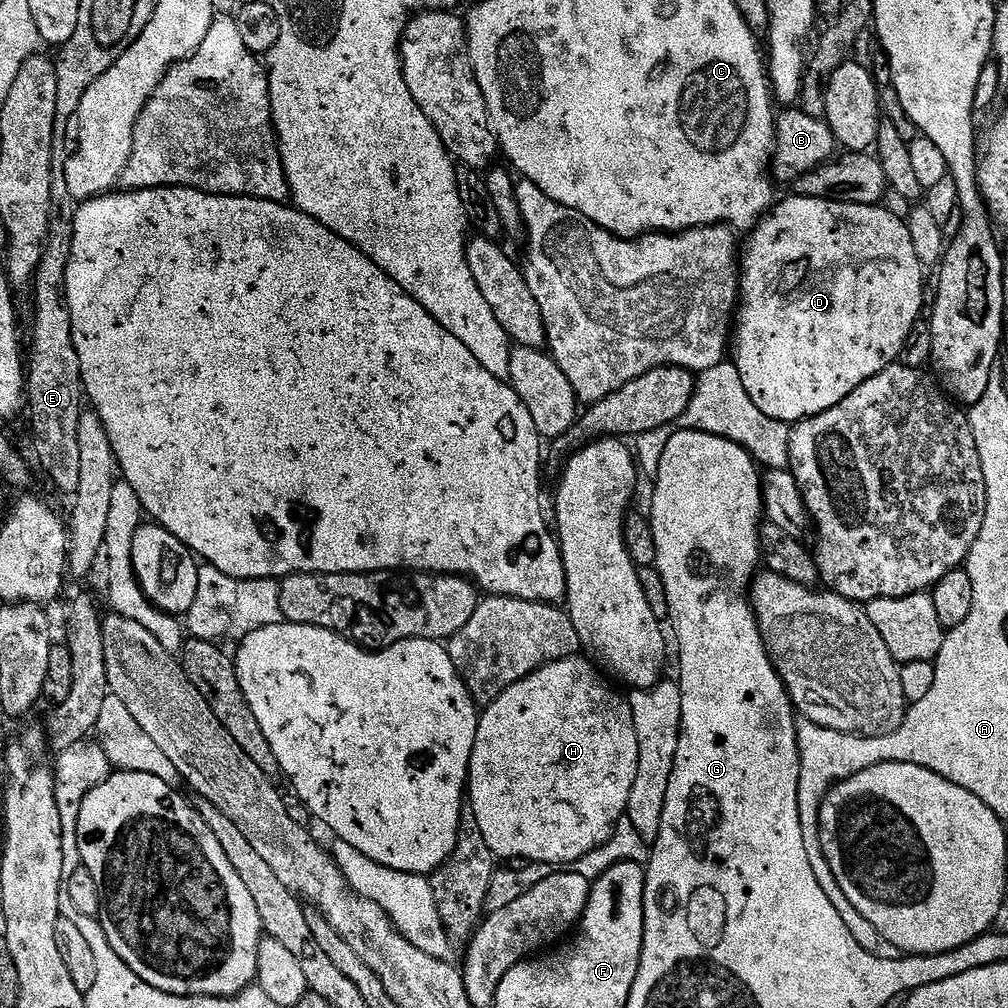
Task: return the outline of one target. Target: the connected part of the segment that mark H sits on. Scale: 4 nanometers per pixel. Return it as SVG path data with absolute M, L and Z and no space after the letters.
M580 654L567 656L564 660L555 660L537 672L531 672L526 678L514 682L514 686L507 688L493 704L487 705L479 713L480 725L476 731L472 761L468 767L466 796L470 801L470 811L478 822L478 830L482 830L482 838L486 838L486 846L490 846L493 857L501 861L504 859L504 862L570 866L612 837L616 821L627 813L630 790L634 790L634 778L638 774L638 734L634 734L634 718L627 699L623 695L619 696L607 682L609 683L591 659Z

